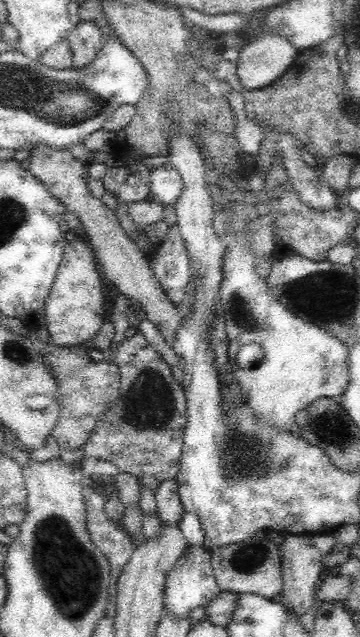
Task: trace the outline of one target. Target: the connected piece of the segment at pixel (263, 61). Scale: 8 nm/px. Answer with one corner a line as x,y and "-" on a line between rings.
272,33
242,47
237,61
239,82
248,91
275,83
291,68
299,50
285,37

